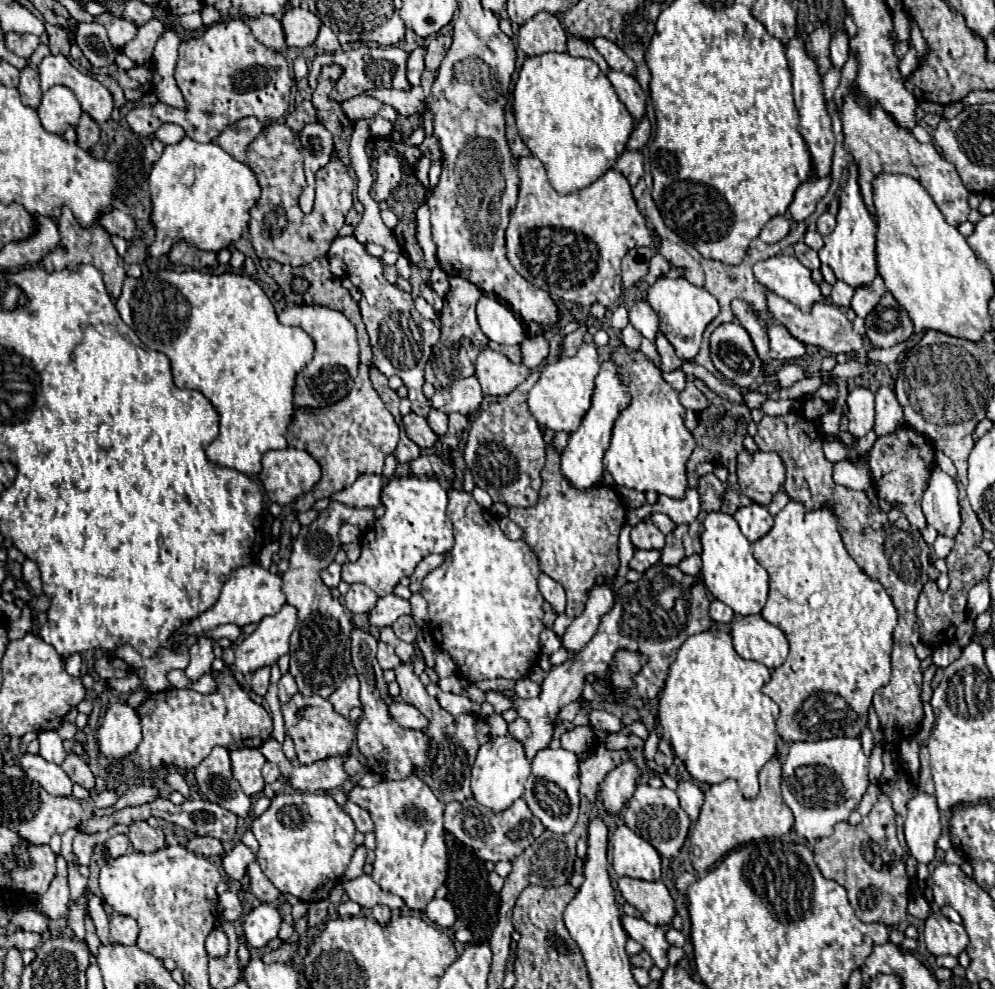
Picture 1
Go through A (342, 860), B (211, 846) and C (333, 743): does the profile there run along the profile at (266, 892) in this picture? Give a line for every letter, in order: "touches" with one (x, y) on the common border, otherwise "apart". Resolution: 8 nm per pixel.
A: touches (268, 878)
B: apart
C: apart

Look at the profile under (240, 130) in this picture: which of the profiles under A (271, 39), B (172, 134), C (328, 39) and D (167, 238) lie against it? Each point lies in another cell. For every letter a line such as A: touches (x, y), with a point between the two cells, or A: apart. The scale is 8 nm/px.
A: apart
B: apart
C: apart
D: touches (229, 152)

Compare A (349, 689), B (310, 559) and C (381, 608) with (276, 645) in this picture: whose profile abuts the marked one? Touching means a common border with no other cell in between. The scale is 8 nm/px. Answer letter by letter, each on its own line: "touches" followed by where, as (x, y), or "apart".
A: apart
B: touches (295, 625)
C: apart

